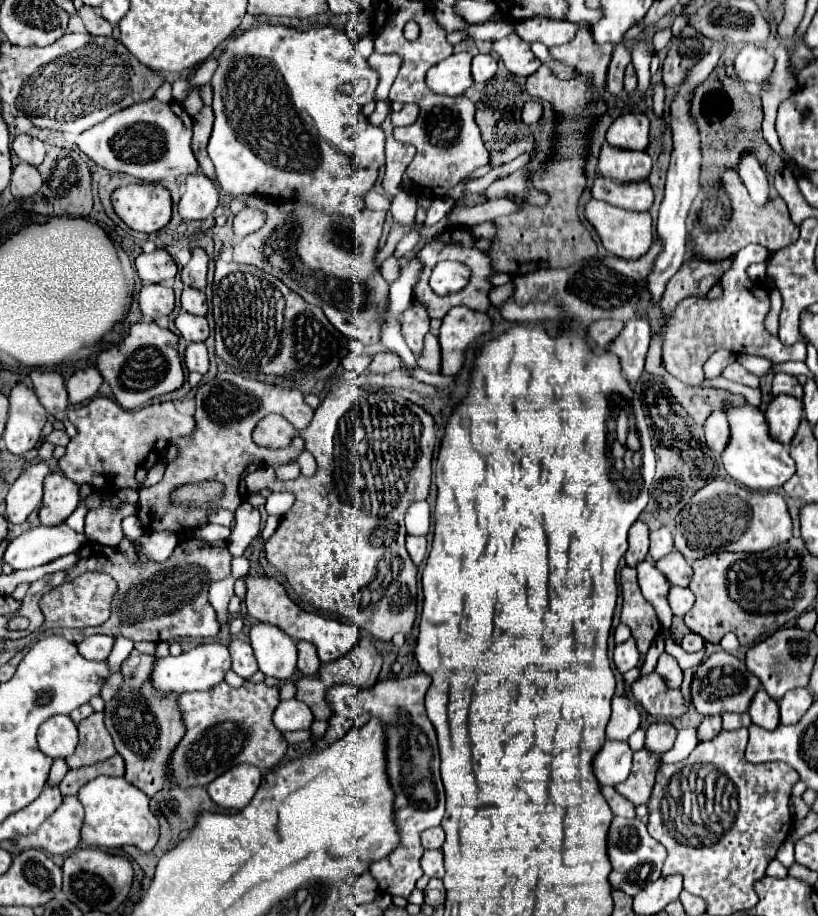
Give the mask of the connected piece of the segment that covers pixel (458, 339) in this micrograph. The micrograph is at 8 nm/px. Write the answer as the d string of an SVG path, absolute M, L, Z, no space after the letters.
M454 307L442 319L440 347L442 347L442 375L456 375L466 351L492 329L492 319L482 311L468 311L468 307Z

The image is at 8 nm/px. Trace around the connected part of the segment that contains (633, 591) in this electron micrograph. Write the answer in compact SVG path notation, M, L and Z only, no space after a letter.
M624 567L620 571L620 587L622 587L622 623L632 629L636 637L638 649L646 653L652 639L660 633L660 623L656 619L654 607L644 599L634 567Z

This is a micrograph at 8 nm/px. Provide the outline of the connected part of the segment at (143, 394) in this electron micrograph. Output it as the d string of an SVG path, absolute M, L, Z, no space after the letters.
M132 323L126 337L118 345L98 355L96 367L104 381L110 383L114 399L126 409L136 409L154 397L178 389L184 383L182 363L178 357L178 337L170 329L162 329L156 323Z

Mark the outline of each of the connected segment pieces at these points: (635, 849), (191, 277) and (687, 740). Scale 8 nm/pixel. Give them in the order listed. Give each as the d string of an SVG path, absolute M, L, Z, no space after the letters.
M614 817L610 831L608 831L608 857L612 861L612 875L610 875L612 887L618 887L618 889L626 891L628 895L636 895L648 883L652 883L660 877L662 863L666 859L666 851L664 851L664 845L660 845L656 839L652 839L646 825L638 817L634 817L634 819Z
M196 247L192 251L192 259L188 261L188 265L182 267L180 275L182 275L182 283L194 289L204 289L206 287L206 273L208 273L208 255L204 249Z
M686 727L686 729L680 729L677 733L672 749L660 755L658 769L663 764L676 763L681 758L687 758L699 744L697 735L698 729L696 729L696 727Z

